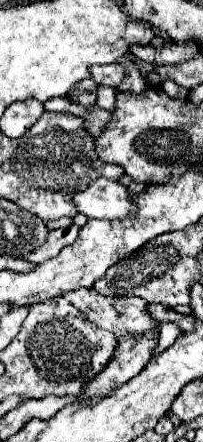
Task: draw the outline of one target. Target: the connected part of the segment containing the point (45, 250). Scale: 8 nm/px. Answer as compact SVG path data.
M70 225L70 227L60 227L60 229L54 229L50 231L48 239L44 245L40 245L38 249L34 249L30 255L24 255L24 259L32 261L32 263L42 263L50 257L56 257L60 253L62 247L68 247L76 241L76 235L78 235L78 225Z

